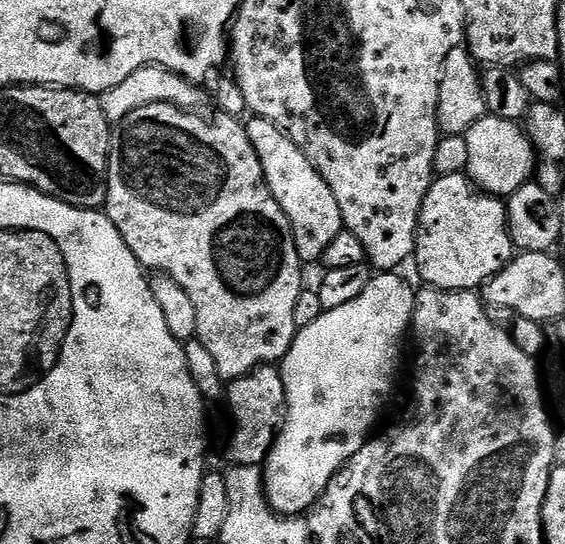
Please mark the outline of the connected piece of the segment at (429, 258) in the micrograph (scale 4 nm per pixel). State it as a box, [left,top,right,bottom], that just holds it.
[413,173,517,291]

